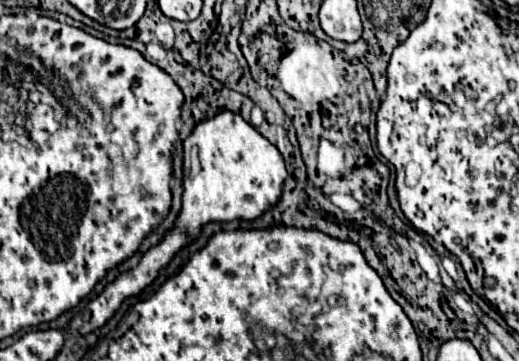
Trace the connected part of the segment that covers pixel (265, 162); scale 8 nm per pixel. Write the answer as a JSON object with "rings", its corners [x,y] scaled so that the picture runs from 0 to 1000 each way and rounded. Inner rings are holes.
{"rings":[[[430,307],[399,335],[387,335],[376,346],[372,368],[353,396],[356,413],[356,496],[353,496],[353,579],[341,612],[333,615],[333,640],[322,645],[322,657],[287,690],[268,734],[237,762],[229,762],[218,784],[202,795],[202,806],[168,839],[168,895],[148,873],[137,895],[152,895],[152,922],[168,928],[191,906],[198,906],[233,850],[233,839],[249,823],[264,823],[276,801],[283,801],[303,767],[314,740],[326,734],[326,723],[383,651],[387,629],[399,618],[441,618],[453,607],[491,612],[507,590],[522,584],[541,546],[545,507],[553,496],[553,468],[545,429],[530,402],[522,402],[495,357],[487,357],[480,341],[468,335],[468,324]],[[368,407],[383,413],[383,446],[387,474],[368,490],[368,452],[364,452],[364,418]]]}

